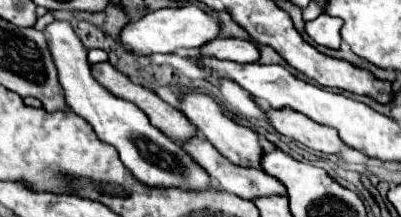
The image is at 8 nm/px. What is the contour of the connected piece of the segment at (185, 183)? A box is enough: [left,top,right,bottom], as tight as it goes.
[46,22,220,190]

